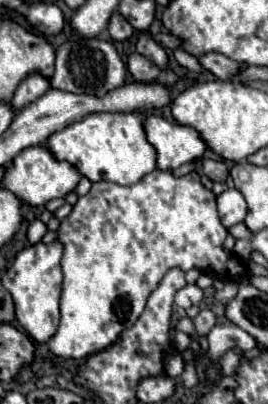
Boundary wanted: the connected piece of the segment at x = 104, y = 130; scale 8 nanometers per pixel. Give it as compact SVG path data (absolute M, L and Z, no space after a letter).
M93 113L85 119L57 131L45 143L57 161L67 161L91 183L113 181L119 185L137 183L155 169L155 149L143 131L141 113Z

